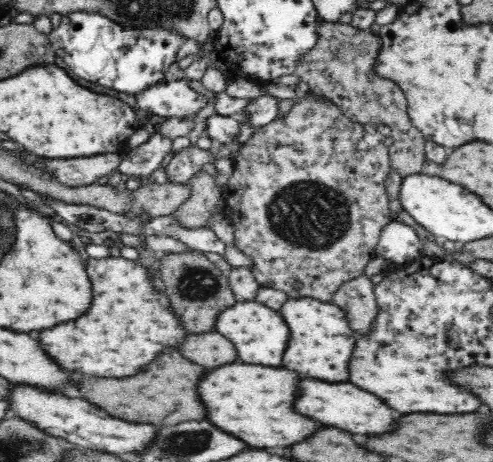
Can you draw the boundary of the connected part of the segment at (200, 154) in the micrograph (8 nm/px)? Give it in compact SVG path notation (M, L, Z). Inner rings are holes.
M178 143L170 162L164 167L168 183L189 186L190 180L204 170L206 164L215 164L216 156L209 149Z

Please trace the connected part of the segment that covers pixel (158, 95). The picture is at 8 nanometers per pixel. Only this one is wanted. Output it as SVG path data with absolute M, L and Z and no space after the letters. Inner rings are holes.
M174 62L166 78L135 97L138 106L153 115L154 119L172 118L181 122L193 122L198 112L208 106L208 98L198 94L188 85L184 69Z

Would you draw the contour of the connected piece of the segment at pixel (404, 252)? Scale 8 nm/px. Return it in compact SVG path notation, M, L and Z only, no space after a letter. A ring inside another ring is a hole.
M394 217L382 230L377 254L389 262L405 264L421 256L422 243L414 226L398 222Z

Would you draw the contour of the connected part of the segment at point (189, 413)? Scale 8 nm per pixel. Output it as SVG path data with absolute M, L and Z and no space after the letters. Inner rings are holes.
M172 350L164 356L156 356L154 362L146 368L146 374L138 374L132 378L90 378L82 380L84 396L90 396L104 410L120 416L122 420L140 420L152 424L180 424L190 420L208 418L208 408L198 394L198 386L210 368L190 362L180 352Z

